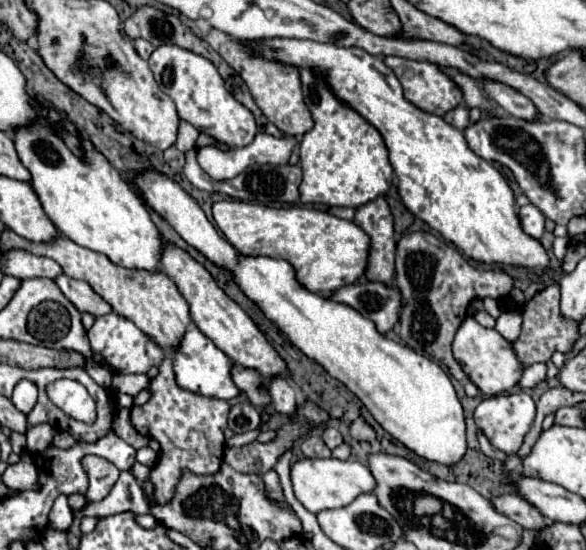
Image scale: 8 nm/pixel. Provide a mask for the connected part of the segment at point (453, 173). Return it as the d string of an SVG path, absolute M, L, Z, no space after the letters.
M281 38L257 42L255 50L271 60L307 66L325 74L331 90L381 132L389 148L391 166L399 178L397 188L401 200L413 216L427 222L475 262L501 262L529 268L539 276L545 274L549 254L539 240L523 232L513 190L505 178L467 146L461 130L447 126L447 122L435 114L411 106L411 102L403 98L403 88L393 70L387 68L381 58L367 52L359 56L355 50L339 46Z

